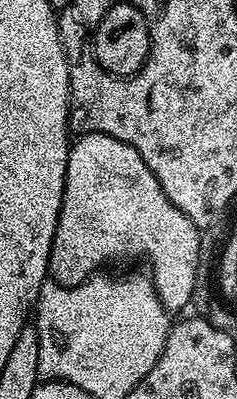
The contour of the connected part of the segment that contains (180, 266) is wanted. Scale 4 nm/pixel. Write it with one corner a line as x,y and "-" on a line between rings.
86,132
71,141
62,210
48,259
51,279
57,284
78,286
111,260
148,260
147,271
162,306
176,314
193,303
200,234
201,229
170,202
134,146
101,132

